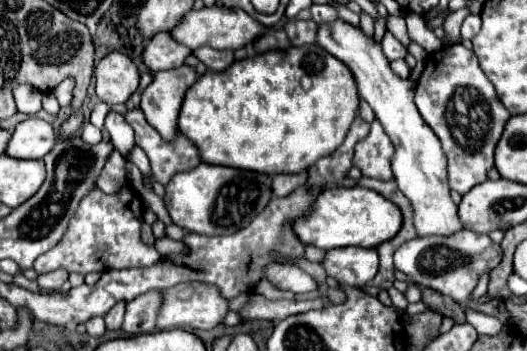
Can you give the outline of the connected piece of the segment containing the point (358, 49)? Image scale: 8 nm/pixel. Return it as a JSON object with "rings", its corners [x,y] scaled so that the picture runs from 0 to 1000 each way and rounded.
{"rings":[[[655,60],[609,71],[602,88],[602,123],[662,191],[662,202],[674,219],[681,271],[704,299],[712,333],[727,356],[731,379],[742,390],[750,419],[750,442],[742,447],[746,504],[757,538],[769,550],[769,561],[776,561],[784,584],[791,664],[852,675],[879,658],[882,647],[871,630],[867,584],[856,573],[852,556],[844,436],[837,425],[837,407],[829,402],[829,385],[814,368],[814,356],[806,356],[806,345],[799,345],[791,305],[784,293],[787,236],[750,219],[750,208],[738,191],[738,174],[731,174],[731,157],[723,151],[723,128],[712,123],[712,111],[696,111],[685,83],[674,83]]]}

